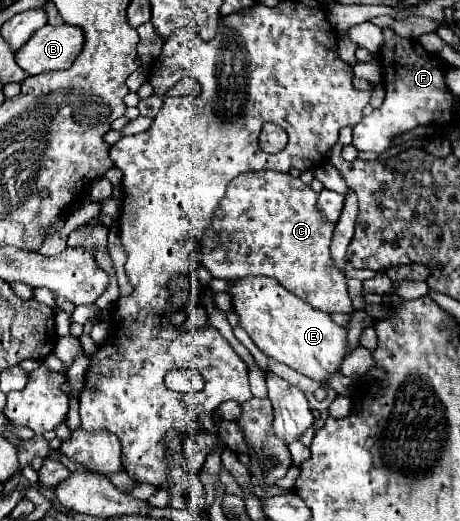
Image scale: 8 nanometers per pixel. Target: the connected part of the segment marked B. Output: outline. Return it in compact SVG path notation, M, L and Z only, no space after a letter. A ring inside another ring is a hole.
M50 26L36 30L30 40L16 52L16 64L28 74L66 70L80 54L84 32L76 26Z

